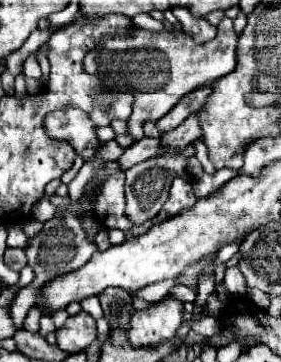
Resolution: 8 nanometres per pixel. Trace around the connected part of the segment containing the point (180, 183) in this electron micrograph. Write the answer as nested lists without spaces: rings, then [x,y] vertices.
[[[177,176],[172,182],[172,188],[169,190],[169,197],[162,212],[156,218],[152,218],[152,224],[160,222],[164,218],[172,218],[172,216],[180,214],[182,210],[192,208],[194,204],[196,204],[196,196],[194,196],[191,180]]]

